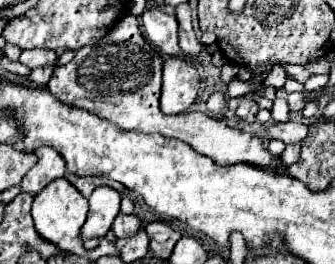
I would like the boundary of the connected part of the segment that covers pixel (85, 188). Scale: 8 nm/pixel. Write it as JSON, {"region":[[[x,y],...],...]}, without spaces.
{"region":[[[66,173],[64,177],[66,177],[84,197],[90,197],[90,193],[96,189],[96,185],[102,185],[102,183],[104,183],[102,179],[98,179],[98,181],[94,183],[92,177],[78,177],[78,175],[70,175],[70,173]]]}

